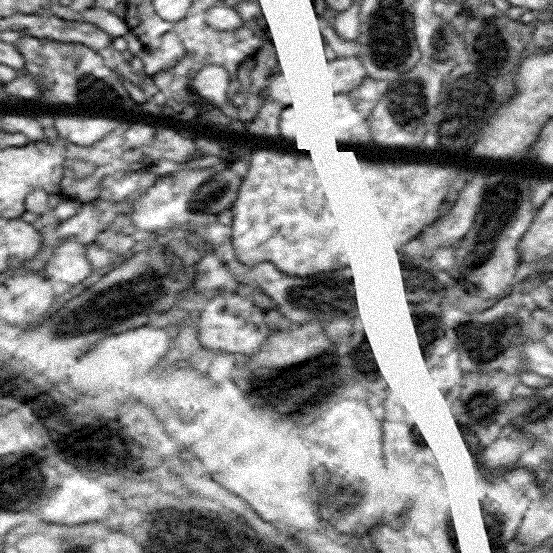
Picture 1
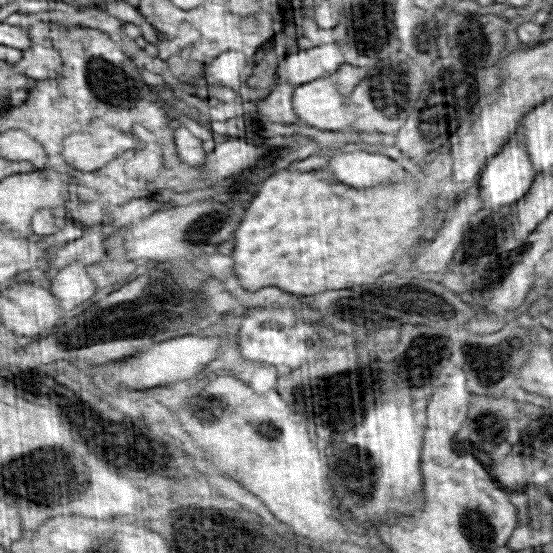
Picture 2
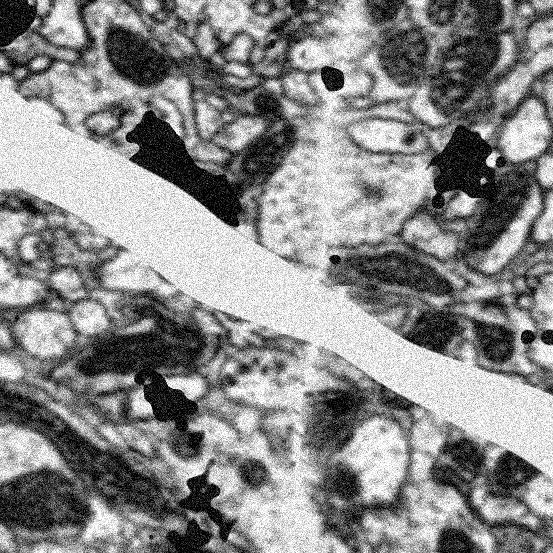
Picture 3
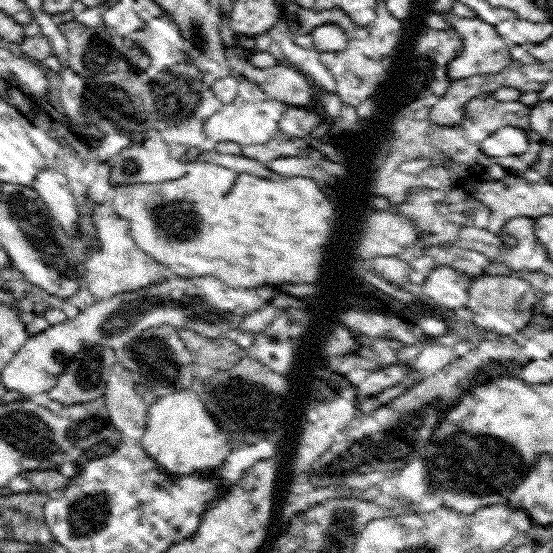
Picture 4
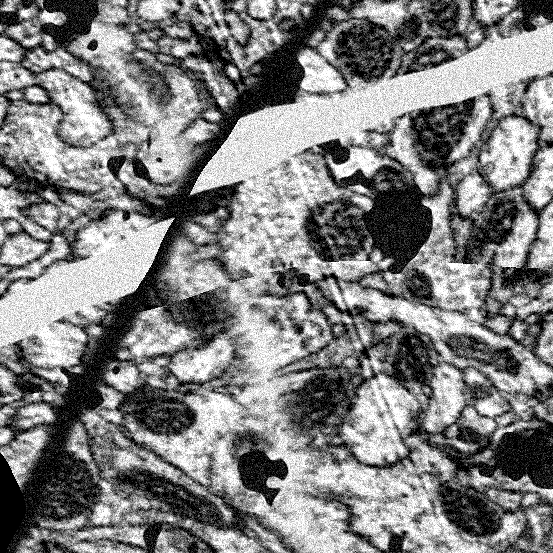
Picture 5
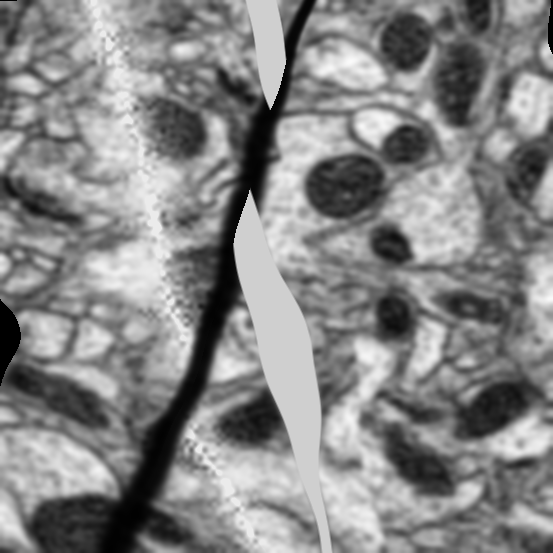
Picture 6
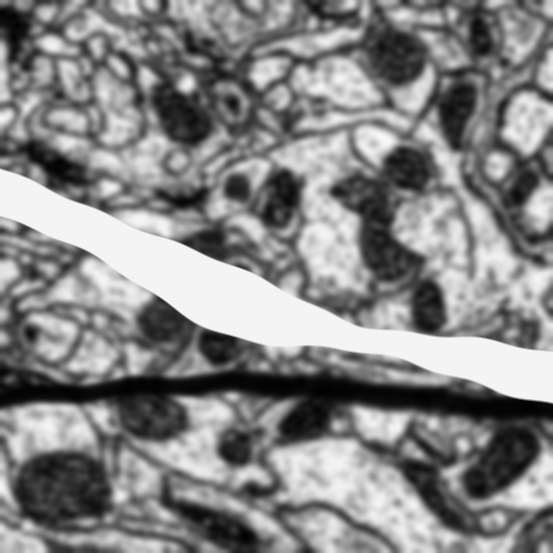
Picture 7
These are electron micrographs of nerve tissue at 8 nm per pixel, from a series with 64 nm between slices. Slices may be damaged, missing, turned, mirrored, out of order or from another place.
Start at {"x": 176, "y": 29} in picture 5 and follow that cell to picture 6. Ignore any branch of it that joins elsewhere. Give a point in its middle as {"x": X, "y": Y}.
{"x": 205, "y": 74}

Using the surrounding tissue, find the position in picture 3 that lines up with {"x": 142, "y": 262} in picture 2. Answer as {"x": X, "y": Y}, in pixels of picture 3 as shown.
{"x": 129, "y": 292}

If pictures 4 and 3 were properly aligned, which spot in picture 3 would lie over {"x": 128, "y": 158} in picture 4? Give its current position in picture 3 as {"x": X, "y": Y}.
{"x": 415, "y": 133}

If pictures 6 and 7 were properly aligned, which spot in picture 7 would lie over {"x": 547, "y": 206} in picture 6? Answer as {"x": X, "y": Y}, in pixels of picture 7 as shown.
{"x": 528, "y": 236}

